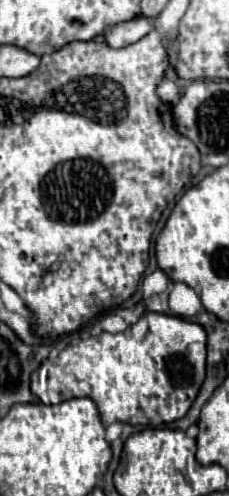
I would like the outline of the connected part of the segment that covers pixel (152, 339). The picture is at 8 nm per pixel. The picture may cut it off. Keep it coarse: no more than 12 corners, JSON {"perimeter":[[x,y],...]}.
{"perimeter":[[145,312],[31,375],[46,405],[87,396],[105,426],[183,418],[205,328]]}

